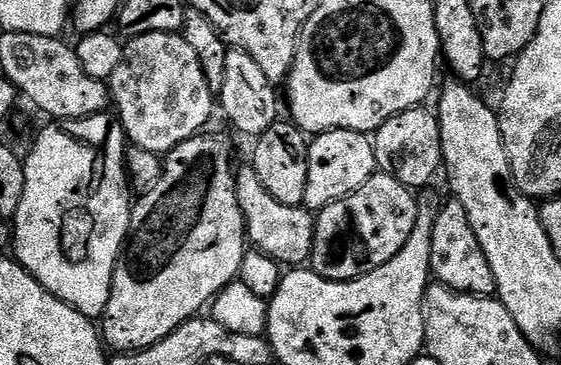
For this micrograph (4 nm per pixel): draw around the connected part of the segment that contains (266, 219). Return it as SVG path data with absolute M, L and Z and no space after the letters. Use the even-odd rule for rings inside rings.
M250 166L240 167L236 171L235 193L241 206L245 235L254 251L263 252L280 266L303 266L310 261L316 218L312 209L306 206L285 206L285 202L277 202L277 198L273 198L273 194L269 194L269 190L261 186L257 170Z

